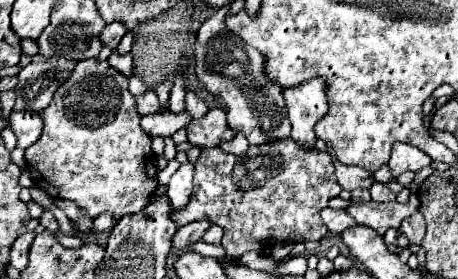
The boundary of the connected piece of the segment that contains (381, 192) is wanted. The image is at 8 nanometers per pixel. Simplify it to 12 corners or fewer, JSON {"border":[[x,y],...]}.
{"border":[[373,183],[371,199],[373,201],[393,201],[395,193],[383,183]]}

